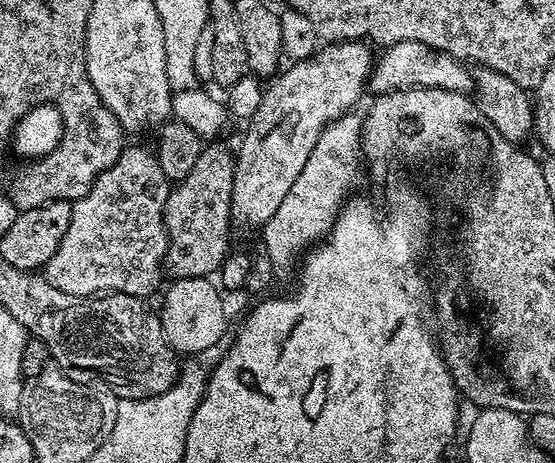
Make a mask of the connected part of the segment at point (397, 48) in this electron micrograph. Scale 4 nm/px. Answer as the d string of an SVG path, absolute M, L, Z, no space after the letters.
M399 41L384 48L374 62L368 79L368 90L375 95L399 90L402 87L429 87L447 89L449 92L472 94L474 74L460 60L443 51L435 50L421 41Z

